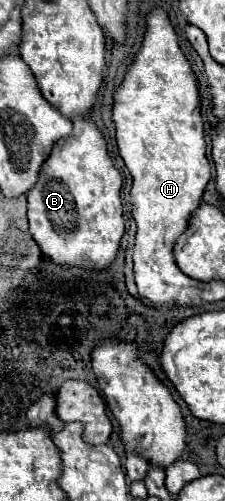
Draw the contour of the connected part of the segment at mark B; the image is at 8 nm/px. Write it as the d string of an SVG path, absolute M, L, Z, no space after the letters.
M77 118L73 134L55 144L39 182L27 194L29 232L41 256L61 268L105 270L117 256L125 232L121 174L107 154L107 142L93 120Z

